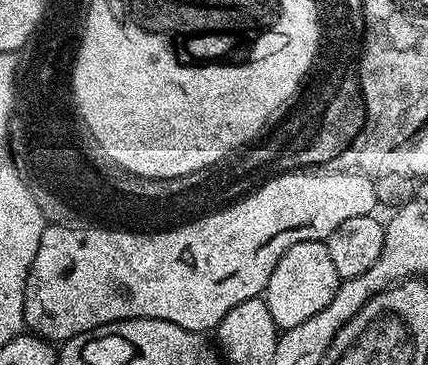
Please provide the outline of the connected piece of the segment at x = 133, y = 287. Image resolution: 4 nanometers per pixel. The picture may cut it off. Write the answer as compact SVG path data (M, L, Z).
M292 171L280 173L264 180L258 188L238 198L234 203L194 218L194 220L189 221L186 229L179 229L179 233L163 233L163 237L123 237L123 233L93 233L87 227L77 229L74 224L47 225L41 235L37 255L29 267L29 275L25 283L23 324L36 337L46 337L52 343L68 341L77 335L88 333L114 321L128 321L138 317L177 323L177 327L185 327L194 333L206 334L207 329L218 330L221 319L225 319L225 315L229 315L229 311L233 311L233 307L237 307L237 303L245 303L249 299L260 296L266 290L269 275L273 275L273 267L277 267L277 259L281 259L281 255L285 255L285 251L289 251L289 247L293 247L293 243L326 241L329 235L333 235L333 231L337 231L337 227L341 227L341 223L345 223L349 219L357 219L357 215L374 214L376 212L375 201L377 202L377 185L368 174Z

